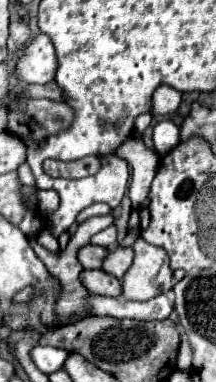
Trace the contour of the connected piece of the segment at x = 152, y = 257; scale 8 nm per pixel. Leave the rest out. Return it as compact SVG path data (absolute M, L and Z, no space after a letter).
M138 237L134 241L132 249L134 249L134 261L132 261L128 273L122 277L122 297L132 299L132 301L146 301L146 299L158 297L162 293L168 293L172 289L172 269L168 267L166 251L146 243L142 237Z

